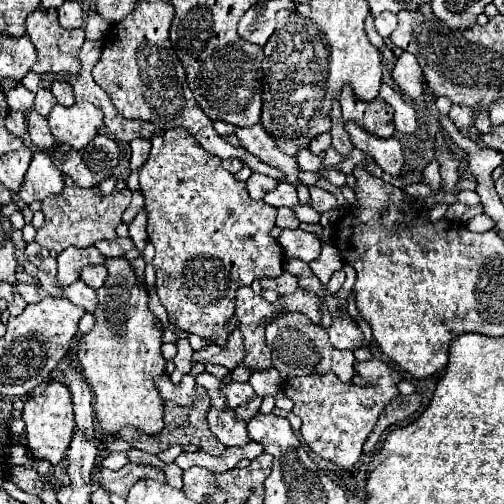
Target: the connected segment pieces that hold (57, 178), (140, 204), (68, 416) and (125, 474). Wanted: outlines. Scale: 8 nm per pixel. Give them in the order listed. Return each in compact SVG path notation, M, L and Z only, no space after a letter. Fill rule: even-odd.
M34 152L32 164L24 176L24 184L18 192L24 204L32 204L34 200L44 200L50 196L58 196L64 190L64 176L54 166L52 158L46 152Z
M134 190L134 192L132 192L132 202L130 202L130 206L126 208L126 212L124 212L124 224L130 224L130 222L134 220L134 216L136 216L142 208L144 208L144 196L142 196L140 190Z
M60 382L46 384L38 394L30 396L22 410L22 420L26 422L26 438L28 450L38 460L48 460L50 464L60 464L66 456L66 450L72 442L74 434L74 412L72 412L72 396L70 390Z
M126 464L124 468L120 468L118 472L112 470L100 470L98 476L98 484L106 490L110 490L112 494L118 494L122 498L128 496L130 488L134 482L138 482L140 478L152 478L158 482L166 482L166 474L160 468L154 466L138 466L138 464Z

